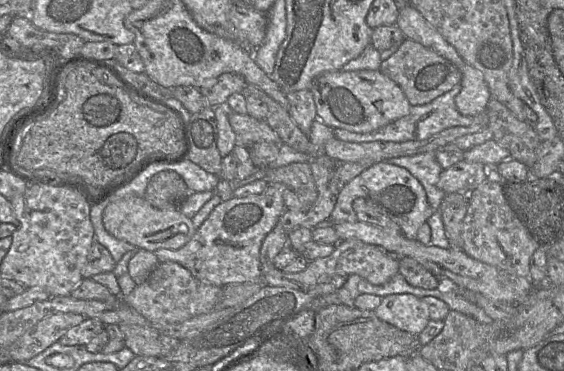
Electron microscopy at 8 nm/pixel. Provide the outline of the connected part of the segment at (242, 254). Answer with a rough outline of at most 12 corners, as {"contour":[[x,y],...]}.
{"contour":[[284,186],[232,197],[155,251],[218,287],[261,280]]}

